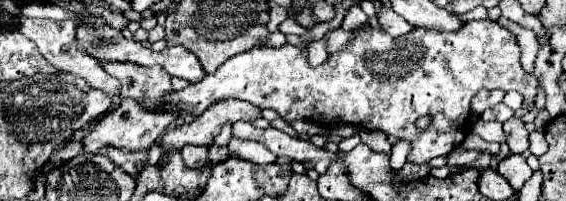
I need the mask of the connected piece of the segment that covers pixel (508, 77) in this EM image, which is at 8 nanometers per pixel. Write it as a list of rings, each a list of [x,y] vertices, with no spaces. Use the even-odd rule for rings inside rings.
[[[485,19],[485,21],[467,21],[463,29],[455,33],[441,33],[441,31],[429,31],[429,29],[413,29],[403,37],[391,37],[385,31],[379,29],[365,29],[355,31],[353,41],[345,51],[333,53],[331,59],[319,67],[309,67],[307,53],[299,47],[285,45],[285,47],[257,47],[251,51],[245,51],[241,55],[231,57],[225,61],[215,73],[205,75],[203,81],[191,83],[181,91],[171,91],[171,97],[167,97],[167,109],[163,113],[149,113],[143,111],[143,105],[135,105],[131,99],[123,99],[117,109],[113,109],[109,115],[105,115],[93,133],[89,133],[85,143],[85,153],[97,153],[103,145],[115,145],[129,151],[143,151],[149,149],[163,133],[165,129],[175,123],[181,117],[199,117],[205,109],[209,109],[219,99],[243,99],[249,101],[261,109],[273,109],[277,111],[287,123],[295,119],[309,119],[313,123],[327,121],[327,123],[351,123],[361,125],[363,129],[383,131],[385,135],[395,135],[397,139],[407,139],[413,143],[413,151],[409,155],[409,161],[413,163],[427,163],[433,157],[447,155],[455,147],[459,147],[465,137],[471,131],[471,99],[477,95],[479,89],[515,89],[523,95],[525,101],[533,101],[537,93],[537,79],[521,69],[519,63],[521,47],[517,43],[517,37],[499,25],[497,21]],[[431,113],[433,125],[427,131],[415,129],[415,119]]]

